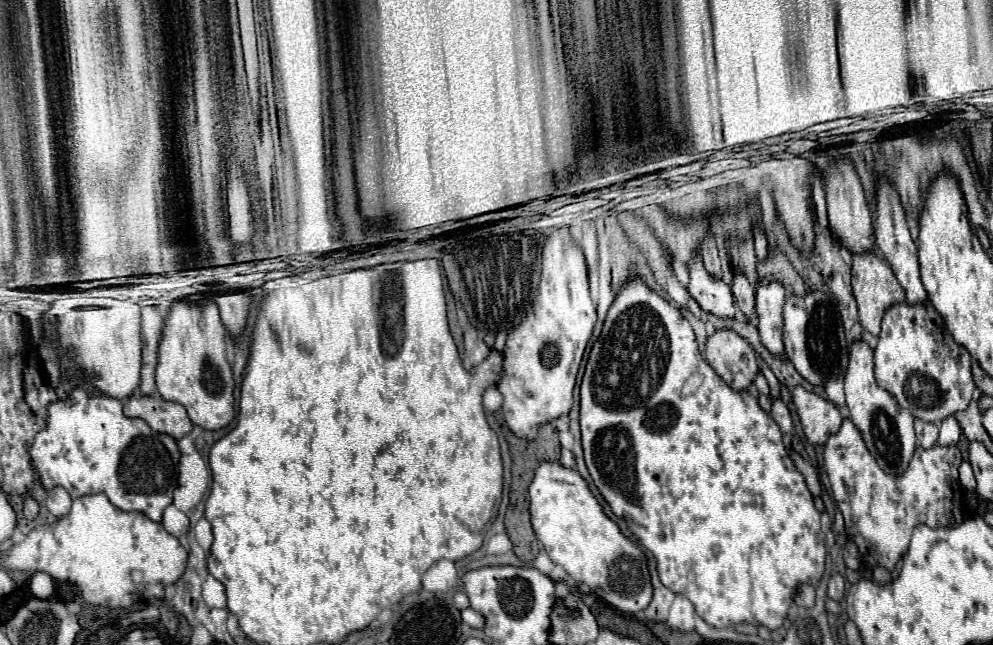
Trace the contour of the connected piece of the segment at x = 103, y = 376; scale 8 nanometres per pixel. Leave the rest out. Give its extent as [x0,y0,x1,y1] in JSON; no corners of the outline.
[58,302,140,398]

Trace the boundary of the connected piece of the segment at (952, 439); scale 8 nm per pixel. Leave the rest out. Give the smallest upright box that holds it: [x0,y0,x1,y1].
[938,416,962,446]

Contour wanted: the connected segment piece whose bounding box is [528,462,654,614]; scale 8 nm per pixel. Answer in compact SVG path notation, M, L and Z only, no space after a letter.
M542 462L528 494L534 532L552 562L564 566L576 582L588 584L592 592L624 614L636 614L650 604L654 590L646 554L604 514L578 470L564 468L560 462Z

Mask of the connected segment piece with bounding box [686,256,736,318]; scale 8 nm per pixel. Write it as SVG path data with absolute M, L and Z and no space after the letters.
M694 256L688 262L688 270L690 270L690 282L686 290L700 304L700 308L720 318L734 318L736 302L730 292L730 286L724 284L722 280L712 278L704 270L700 256Z

